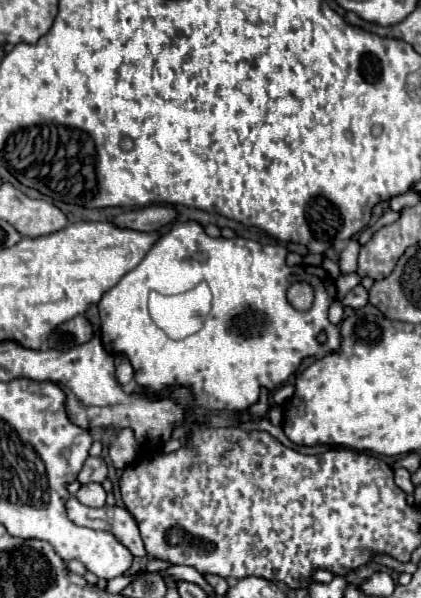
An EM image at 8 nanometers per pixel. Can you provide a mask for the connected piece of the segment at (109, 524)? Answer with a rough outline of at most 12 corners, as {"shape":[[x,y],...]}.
{"shape":[[73,496],[77,526],[111,532],[133,556],[147,556],[135,516],[123,506],[89,508]]}

